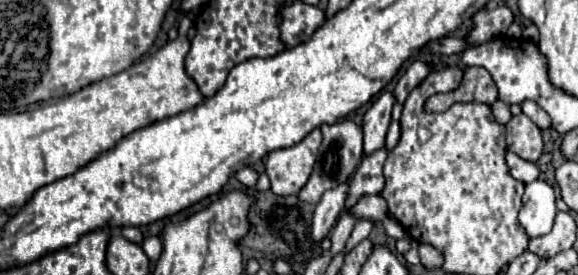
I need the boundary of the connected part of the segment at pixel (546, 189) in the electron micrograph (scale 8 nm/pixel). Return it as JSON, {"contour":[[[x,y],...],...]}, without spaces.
{"contour":[[[543,180],[529,182],[523,194],[523,206],[519,212],[519,222],[525,228],[529,238],[545,236],[553,228],[553,220],[557,214],[555,206],[555,190],[551,184]]]}

